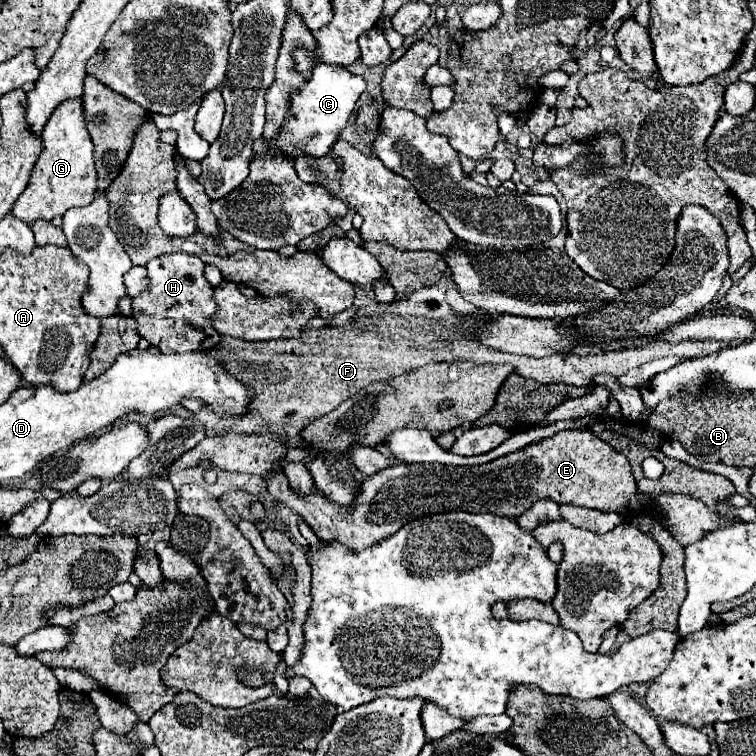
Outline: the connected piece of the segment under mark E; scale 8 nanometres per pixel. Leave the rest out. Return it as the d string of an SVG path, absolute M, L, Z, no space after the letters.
M561 430L551 438L529 444L513 454L497 458L481 466L443 466L443 464L397 464L369 476L361 484L361 494L355 498L355 510L347 512L331 504L321 492L299 496L289 488L287 476L269 478L269 494L297 512L325 544L341 542L353 552L393 536L403 524L419 516L437 512L491 512L495 516L519 518L537 500L553 500L601 512L617 512L623 518L643 514L643 504L637 506L637 488L629 460L611 444L603 442L589 430Z

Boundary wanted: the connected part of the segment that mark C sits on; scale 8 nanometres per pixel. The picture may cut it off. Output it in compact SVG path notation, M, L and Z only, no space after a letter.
M317 64L313 76L301 90L291 92L291 116L287 118L285 130L279 134L279 148L291 156L325 156L331 150L331 144L339 138L345 128L359 94L367 88L367 82L361 76L351 74L343 66Z

